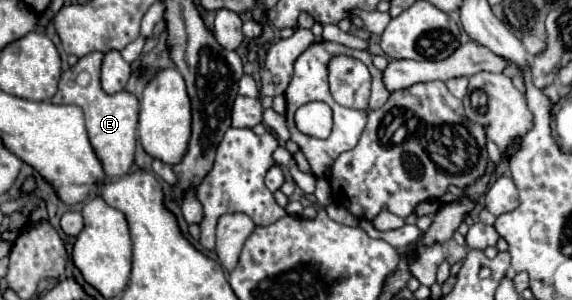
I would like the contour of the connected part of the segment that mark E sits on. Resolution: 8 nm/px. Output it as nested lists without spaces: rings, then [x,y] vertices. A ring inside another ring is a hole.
[[[94,51],[94,53],[88,53],[88,55],[80,57],[74,67],[70,67],[68,71],[62,73],[60,83],[58,83],[58,91],[50,101],[56,103],[56,105],[78,105],[78,107],[82,107],[88,137],[90,137],[90,145],[92,145],[96,157],[100,159],[100,163],[104,167],[104,175],[108,179],[116,179],[116,177],[126,175],[130,171],[132,163],[134,163],[138,99],[128,91],[120,91],[120,93],[114,93],[114,95],[106,95],[102,91],[100,71],[103,57],[104,53],[100,51]],[[82,71],[86,71],[90,75],[90,83],[86,87],[76,83],[76,77]]]

